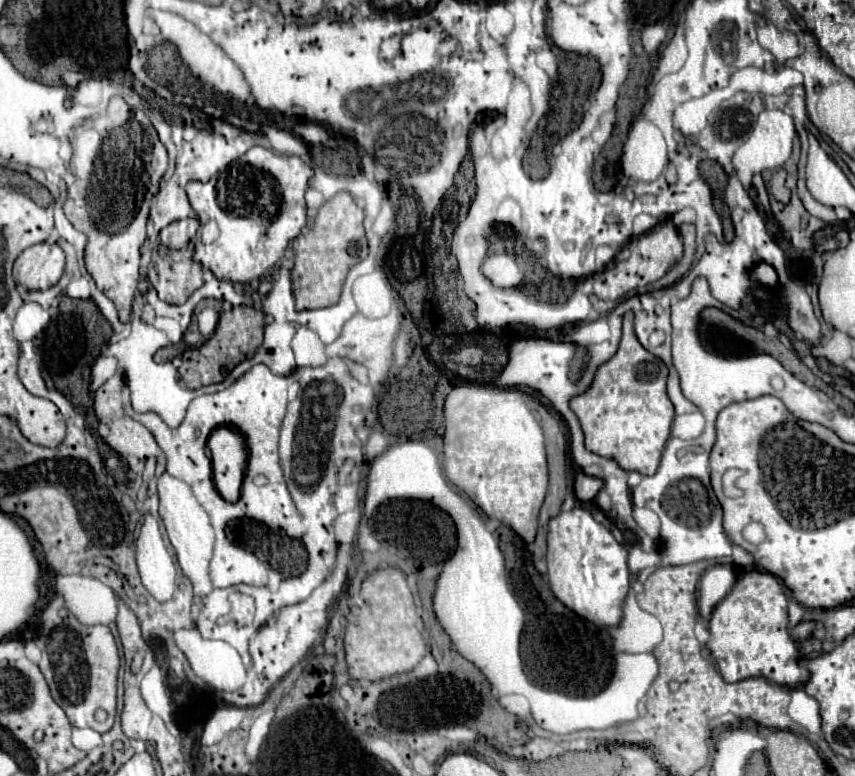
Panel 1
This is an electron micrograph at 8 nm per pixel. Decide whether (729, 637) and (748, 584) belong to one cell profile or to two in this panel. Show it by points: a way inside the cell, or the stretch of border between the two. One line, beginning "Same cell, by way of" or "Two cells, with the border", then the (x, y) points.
Same cell, by way of (738, 637), (729, 604)

